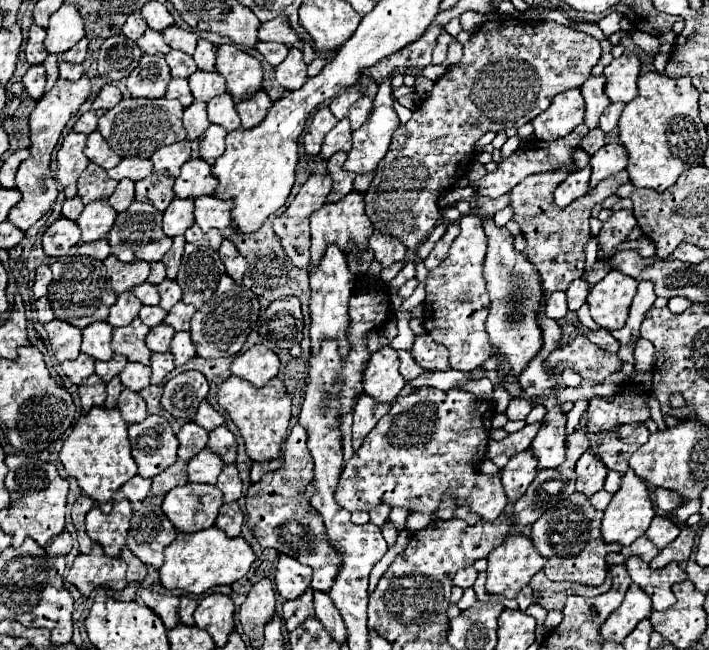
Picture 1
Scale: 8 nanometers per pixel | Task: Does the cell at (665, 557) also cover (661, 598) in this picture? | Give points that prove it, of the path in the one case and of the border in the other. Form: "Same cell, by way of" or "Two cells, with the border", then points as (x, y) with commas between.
Two cells, with the border (649, 563), (650, 568), (654, 569), (655, 571), (665, 568), (666, 566), (668, 566), (668, 564), (670, 564), (670, 562), (679, 563)

